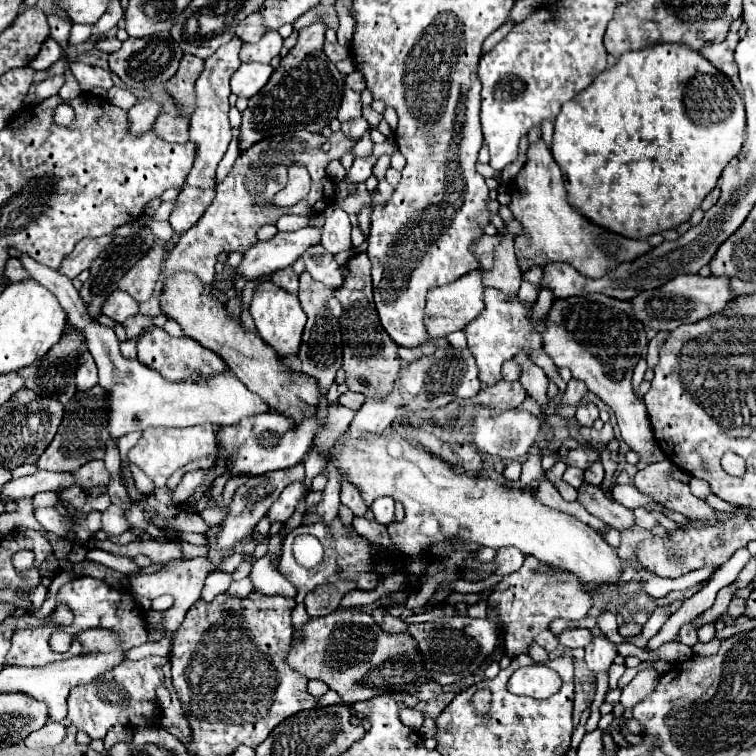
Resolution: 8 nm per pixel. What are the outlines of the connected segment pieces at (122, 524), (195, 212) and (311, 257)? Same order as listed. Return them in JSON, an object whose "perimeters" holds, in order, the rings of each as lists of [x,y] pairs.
{"perimeters":[[[[111,505],[107,511],[103,511],[103,527],[101,531],[105,531],[107,535],[121,535],[129,529],[127,519],[123,515],[123,509],[117,505]]],[[[185,185],[175,201],[175,209],[169,217],[169,223],[175,233],[185,233],[189,227],[193,227],[201,215],[205,213],[207,205],[213,201],[215,191],[213,189],[195,189]]],[[[323,245],[309,247],[301,255],[301,259],[305,263],[305,271],[309,271],[313,279],[317,279],[329,287],[341,285],[341,267],[337,265],[335,257],[329,255],[329,251],[325,251]]]]}

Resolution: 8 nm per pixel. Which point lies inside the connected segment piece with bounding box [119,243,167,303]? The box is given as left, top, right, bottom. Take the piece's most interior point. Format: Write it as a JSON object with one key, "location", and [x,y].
{"location":[140,280]}

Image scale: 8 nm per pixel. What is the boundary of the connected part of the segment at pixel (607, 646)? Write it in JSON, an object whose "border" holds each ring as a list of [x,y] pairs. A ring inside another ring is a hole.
{"border":[[[595,637],[593,643],[585,647],[585,669],[587,669],[589,679],[595,679],[597,673],[605,673],[611,667],[615,657],[617,657],[617,651],[613,643],[607,639]]]}

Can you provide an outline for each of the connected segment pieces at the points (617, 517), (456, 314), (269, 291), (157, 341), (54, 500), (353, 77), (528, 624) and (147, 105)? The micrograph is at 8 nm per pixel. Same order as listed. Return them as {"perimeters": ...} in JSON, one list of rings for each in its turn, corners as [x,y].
{"perimeters":[[[[583,483],[579,487],[579,503],[595,517],[605,521],[607,525],[623,531],[635,525],[635,515],[631,509],[621,507],[617,501],[603,495],[603,491],[595,485]]],[[[477,269],[477,271],[471,271],[469,275],[465,275],[465,279],[451,283],[449,287],[435,287],[429,291],[427,309],[425,309],[425,323],[427,323],[429,335],[433,335],[433,339],[445,337],[453,331],[461,331],[469,321],[473,321],[485,309],[483,275],[485,275],[485,271]]],[[[271,281],[267,283],[261,283],[255,293],[253,293],[253,301],[251,301],[251,317],[255,321],[255,327],[257,327],[257,333],[259,337],[275,349],[275,353],[279,357],[289,357],[289,355],[295,355],[299,351],[299,343],[301,343],[301,333],[303,333],[303,327],[305,327],[305,313],[299,305],[299,299],[281,291],[279,287],[275,287]]],[[[153,327],[149,333],[145,333],[137,341],[137,359],[151,367],[153,371],[161,373],[169,381],[181,381],[181,379],[199,379],[201,375],[215,375],[217,371],[225,371],[225,361],[213,353],[211,349],[203,347],[191,337],[173,337],[161,327]]],[[[61,489],[55,493],[55,491],[49,491],[49,493],[37,493],[33,497],[33,503],[37,507],[55,507],[59,503],[59,495],[61,495]]],[[[353,71],[347,79],[347,87],[351,87],[353,91],[365,91],[365,79],[363,79],[363,75],[361,75],[361,71]]],[[[527,555],[519,571],[511,573],[507,579],[493,587],[489,603],[495,603],[495,609],[499,611],[507,655],[517,657],[521,653],[527,653],[527,645],[533,641],[547,651],[557,649],[559,641],[555,635],[553,641],[545,641],[545,637],[549,635],[549,623],[557,617],[573,621],[585,619],[591,609],[591,593],[585,591],[585,587],[581,587],[581,583],[577,583],[577,579],[573,579],[571,575],[553,571],[553,567],[545,567],[543,563],[537,563],[537,559]]],[[[143,99],[139,103],[135,103],[127,115],[129,115],[129,129],[133,133],[145,133],[147,129],[153,127],[157,115],[161,113],[161,103],[157,99]]]]}

